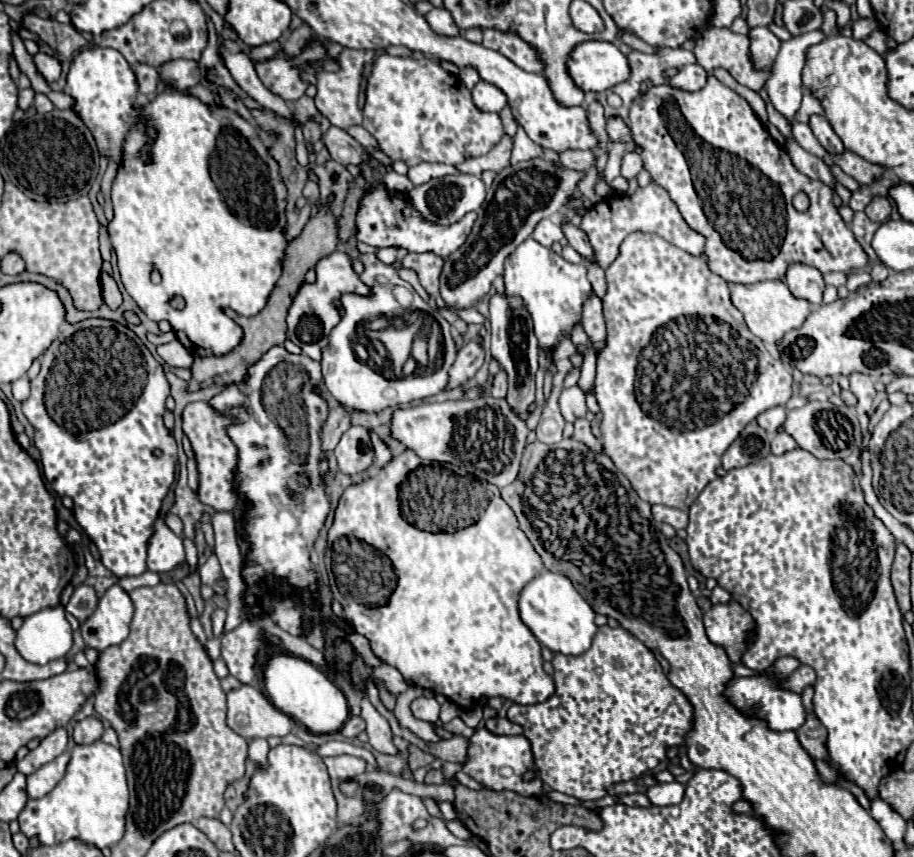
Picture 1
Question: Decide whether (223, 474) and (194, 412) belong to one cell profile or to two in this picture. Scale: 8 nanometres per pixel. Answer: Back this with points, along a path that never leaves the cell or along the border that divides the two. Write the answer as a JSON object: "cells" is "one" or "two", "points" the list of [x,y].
{"cells":"one","points":[[214,472],[202,461],[202,445]]}

